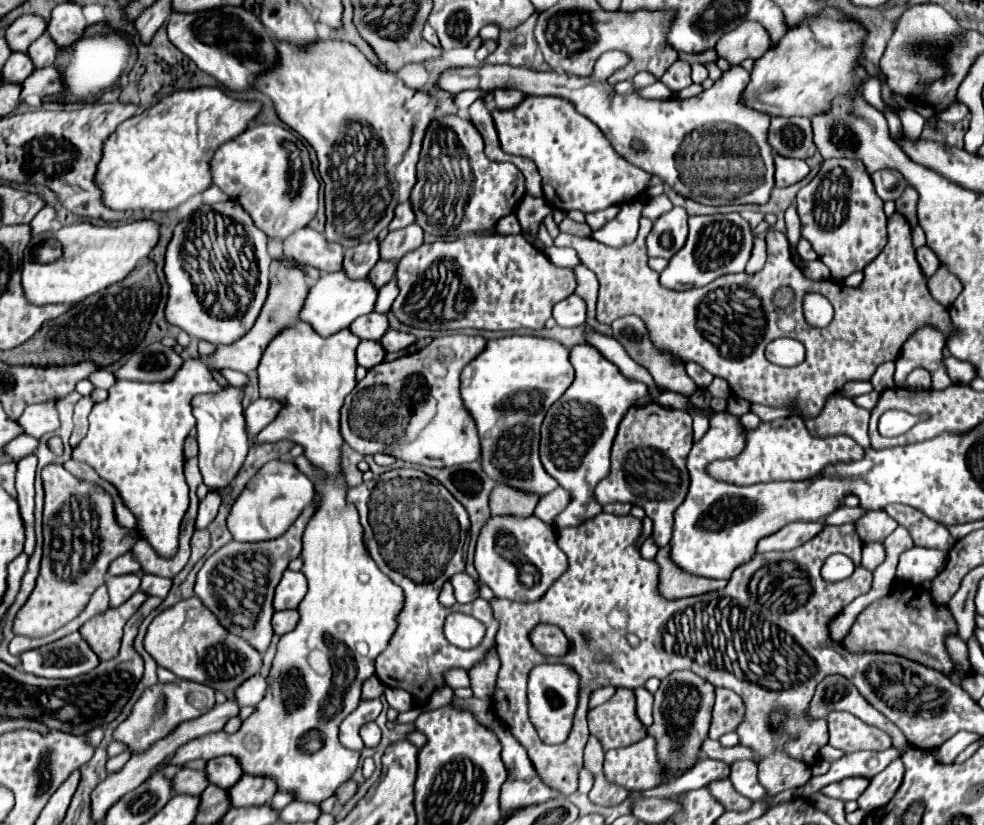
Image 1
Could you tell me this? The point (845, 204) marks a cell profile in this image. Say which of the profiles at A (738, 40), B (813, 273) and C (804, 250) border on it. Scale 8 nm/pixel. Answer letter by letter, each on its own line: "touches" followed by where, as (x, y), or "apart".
A: apart
B: touches (826, 266)
C: touches (811, 246)

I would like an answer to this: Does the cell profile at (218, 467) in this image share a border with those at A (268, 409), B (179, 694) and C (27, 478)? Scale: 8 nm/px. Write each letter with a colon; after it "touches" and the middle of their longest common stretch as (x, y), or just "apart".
A: touches (244, 425)
B: apart
C: apart

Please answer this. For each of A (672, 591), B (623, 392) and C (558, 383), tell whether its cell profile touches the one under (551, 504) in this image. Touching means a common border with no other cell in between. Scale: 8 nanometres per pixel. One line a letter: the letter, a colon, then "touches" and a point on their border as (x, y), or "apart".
A: apart
B: touches (567, 502)
C: touches (549, 492)

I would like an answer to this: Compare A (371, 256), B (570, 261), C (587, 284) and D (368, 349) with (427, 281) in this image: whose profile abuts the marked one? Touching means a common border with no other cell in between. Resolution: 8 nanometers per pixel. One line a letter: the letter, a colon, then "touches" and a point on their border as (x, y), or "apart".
A: apart
B: touches (554, 263)
C: touches (575, 280)
D: apart

